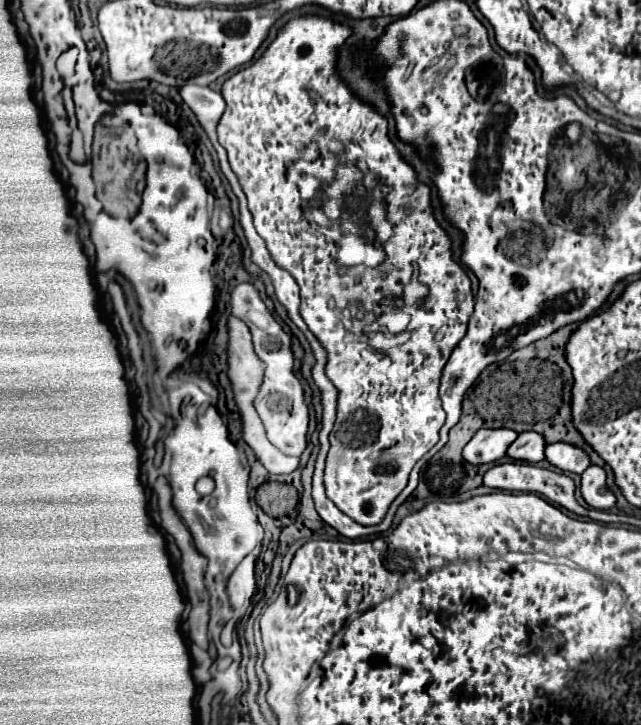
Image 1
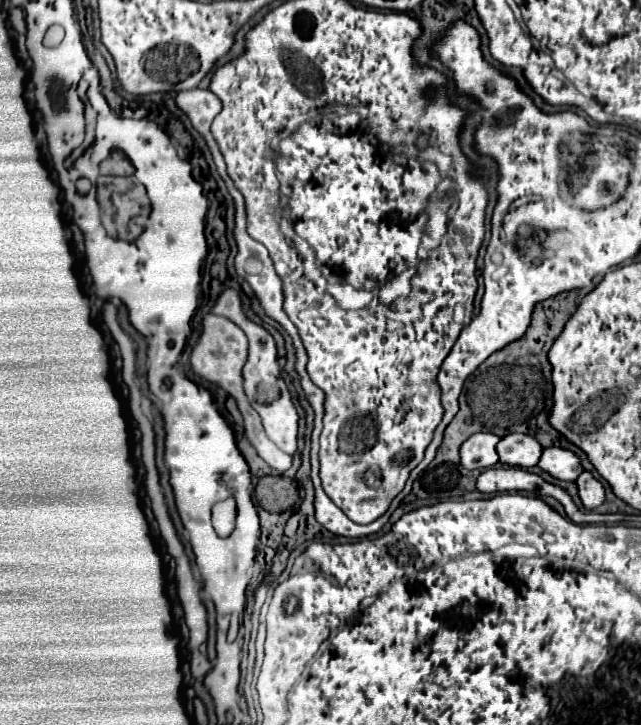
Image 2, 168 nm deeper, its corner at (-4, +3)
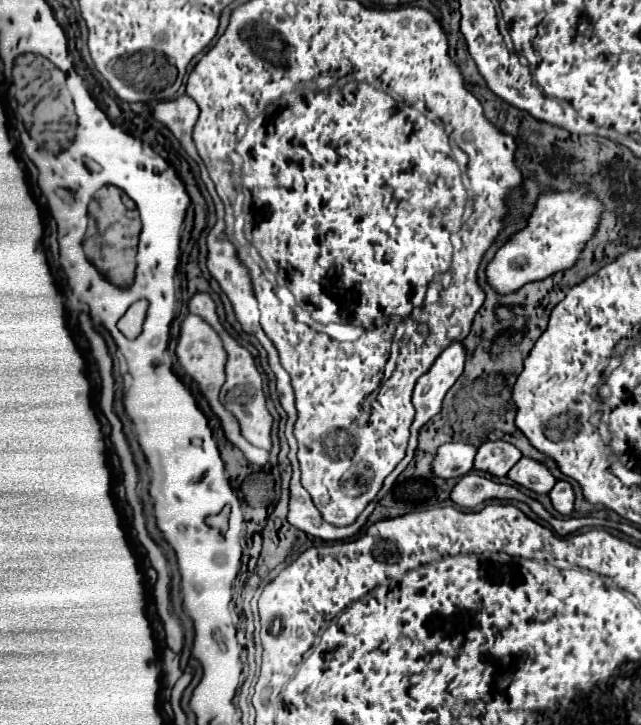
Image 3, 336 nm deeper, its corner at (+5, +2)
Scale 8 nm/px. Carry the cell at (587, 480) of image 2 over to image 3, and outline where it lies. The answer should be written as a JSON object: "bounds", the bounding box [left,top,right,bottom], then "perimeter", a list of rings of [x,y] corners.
{"bounds":[550,480,576,516],"perimeter":[[[566,480],[556,482],[556,486],[550,490],[550,498],[552,498],[554,508],[556,508],[560,514],[568,516],[568,514],[574,512],[576,496],[574,496],[574,488],[572,488],[570,482],[566,482]]]}

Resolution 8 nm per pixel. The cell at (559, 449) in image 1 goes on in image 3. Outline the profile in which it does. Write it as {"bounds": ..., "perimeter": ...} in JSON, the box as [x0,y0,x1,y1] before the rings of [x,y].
{"bounds":[508,458,556,494],"perimeter":[[[522,458],[512,468],[512,472],[508,472],[508,478],[538,494],[548,494],[556,484],[556,478],[552,476],[550,468],[546,468],[542,462],[534,460],[534,458]]]}

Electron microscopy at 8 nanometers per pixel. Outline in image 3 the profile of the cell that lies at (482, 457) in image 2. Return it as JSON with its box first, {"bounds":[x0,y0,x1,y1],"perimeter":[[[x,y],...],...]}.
{"bounds":[432,442,476,478],"perimeter":[[[464,442],[442,444],[436,452],[432,470],[440,478],[460,478],[472,472],[472,464],[476,458],[476,446]]]}

